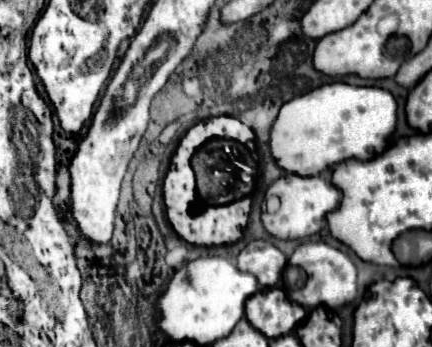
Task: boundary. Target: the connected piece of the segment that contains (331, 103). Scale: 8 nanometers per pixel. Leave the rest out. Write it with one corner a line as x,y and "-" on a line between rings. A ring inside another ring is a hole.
345,82
323,84
303,96
297,96
281,106
281,112
271,130
271,154
277,166
299,176
317,176
343,160
371,160
385,152
389,136
397,126
397,102
389,90
375,86
349,86

